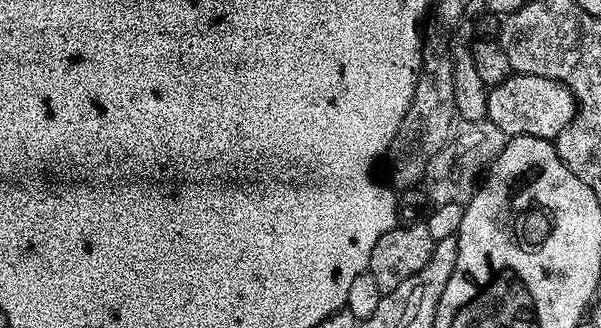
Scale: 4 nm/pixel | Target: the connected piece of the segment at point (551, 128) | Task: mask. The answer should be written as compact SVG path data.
M514 74L489 89L487 119L495 122L504 136L530 136L556 141L577 113L577 100L573 91L558 80L543 78L539 74Z

